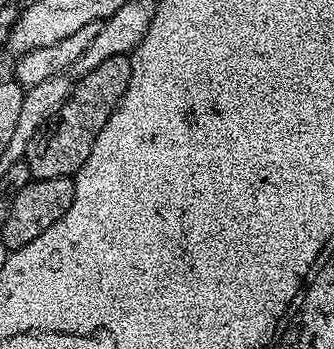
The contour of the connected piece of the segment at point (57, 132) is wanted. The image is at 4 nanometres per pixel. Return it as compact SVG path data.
M129 55L107 57L101 65L95 65L87 74L80 76L72 84L69 100L61 106L56 116L57 128L45 139L42 151L30 150L27 160L33 179L50 179L76 176L77 170L91 157L91 148L95 146L95 137L99 137L99 129L107 125L113 110L119 105L123 93L127 93L127 85L131 81L132 58Z

